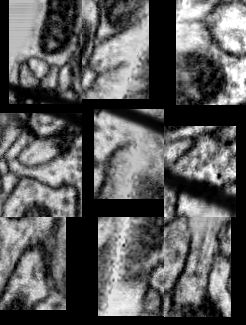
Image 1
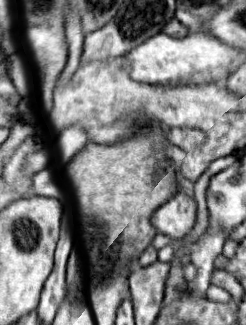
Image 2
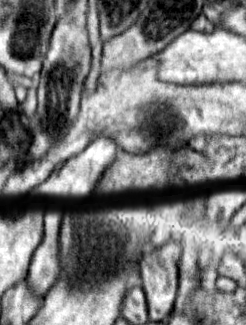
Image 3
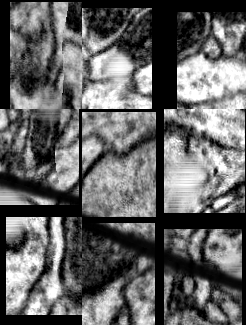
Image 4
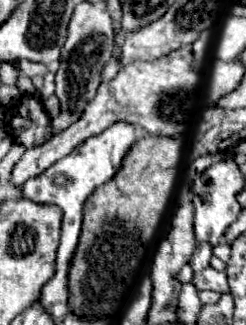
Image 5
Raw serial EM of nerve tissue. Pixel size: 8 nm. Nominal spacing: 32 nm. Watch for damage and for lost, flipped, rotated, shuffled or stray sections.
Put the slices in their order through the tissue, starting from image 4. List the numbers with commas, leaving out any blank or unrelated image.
4, 2, 3, 5, 1

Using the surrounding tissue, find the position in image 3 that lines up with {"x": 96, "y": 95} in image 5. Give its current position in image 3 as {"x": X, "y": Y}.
{"x": 76, "y": 112}

